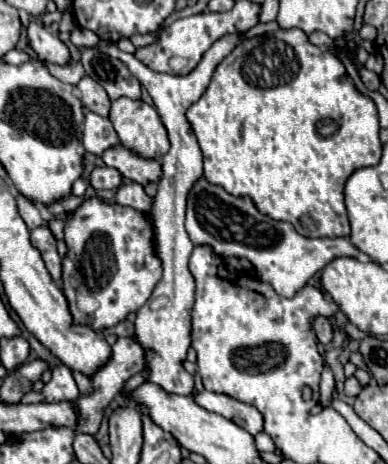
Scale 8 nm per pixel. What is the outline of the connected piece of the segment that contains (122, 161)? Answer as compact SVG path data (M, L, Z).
M122 144L108 148L102 154L102 160L104 160L106 166L120 170L124 178L138 182L142 186L146 182L156 182L156 178L160 178L160 162L158 160L142 158L136 152L124 148Z

